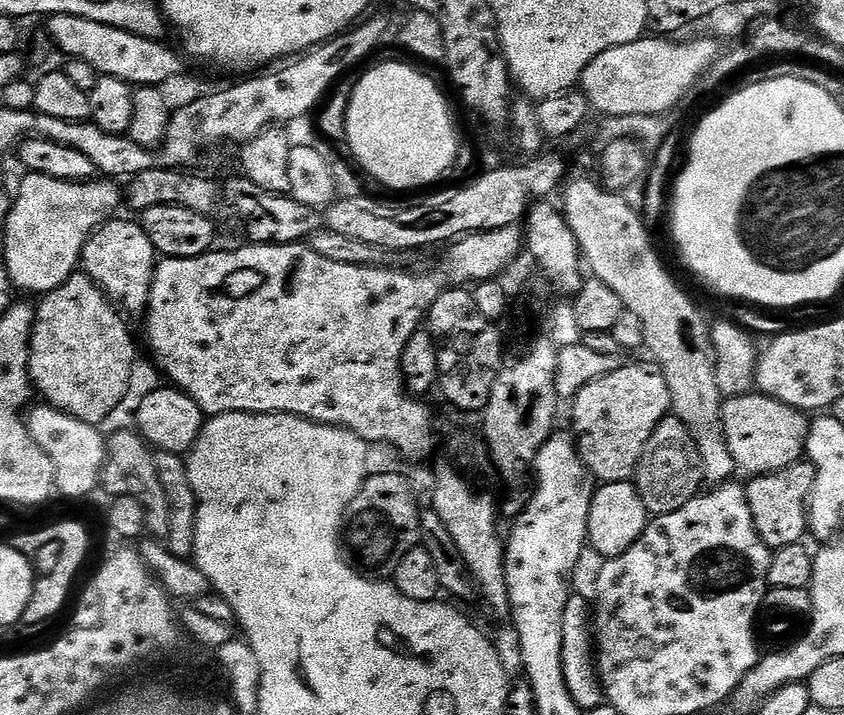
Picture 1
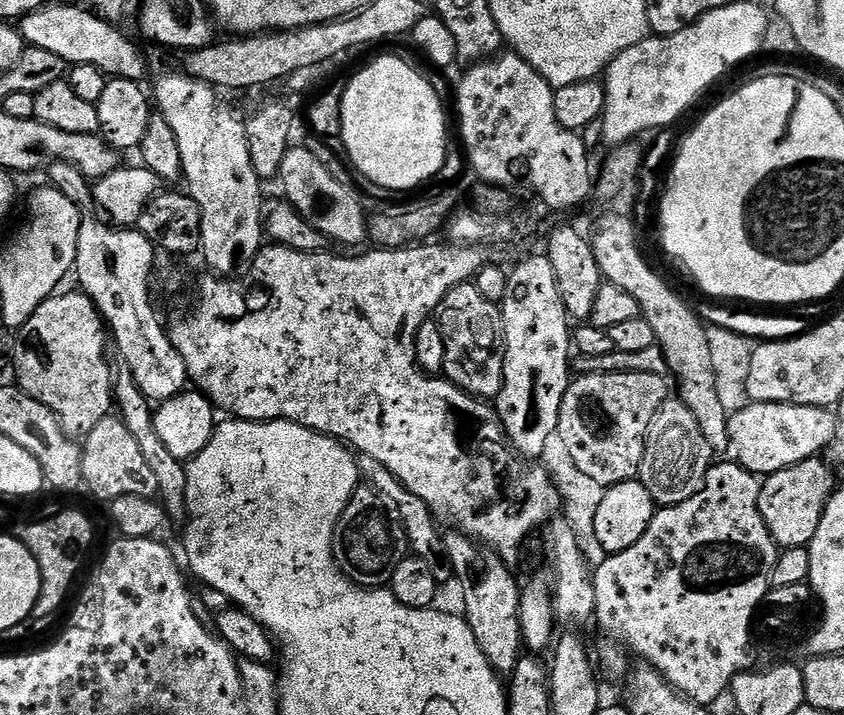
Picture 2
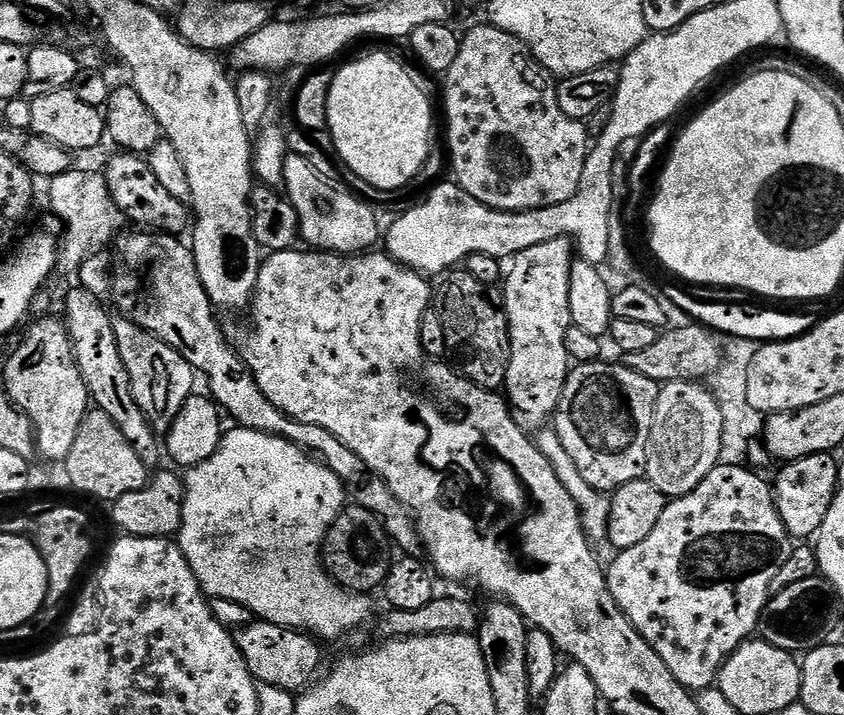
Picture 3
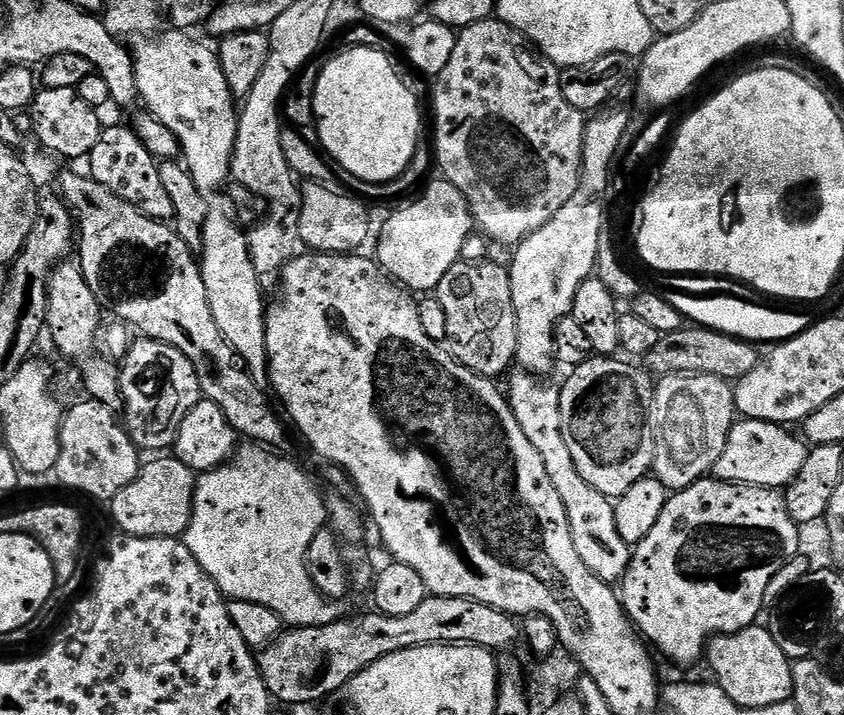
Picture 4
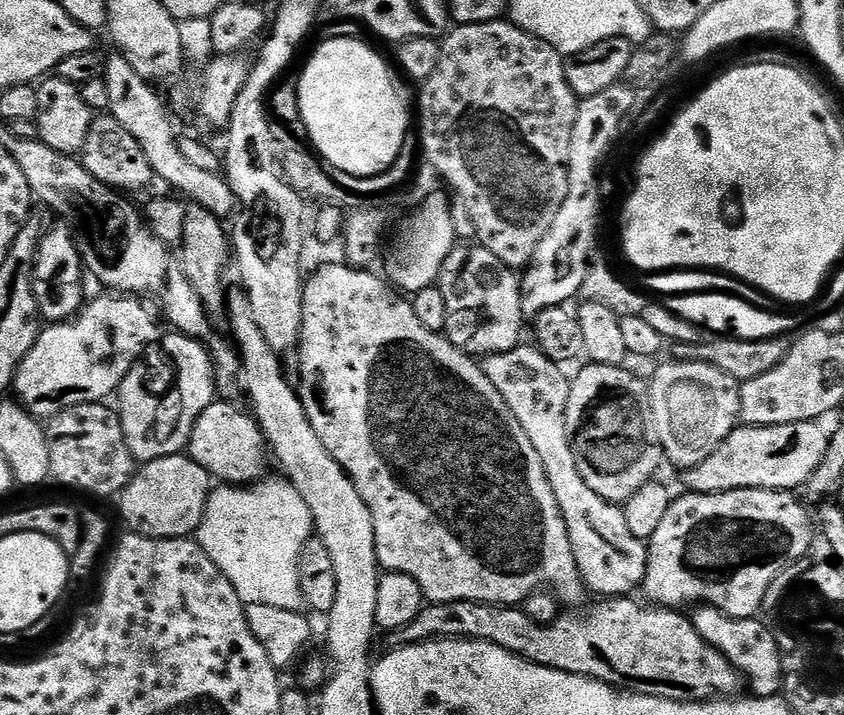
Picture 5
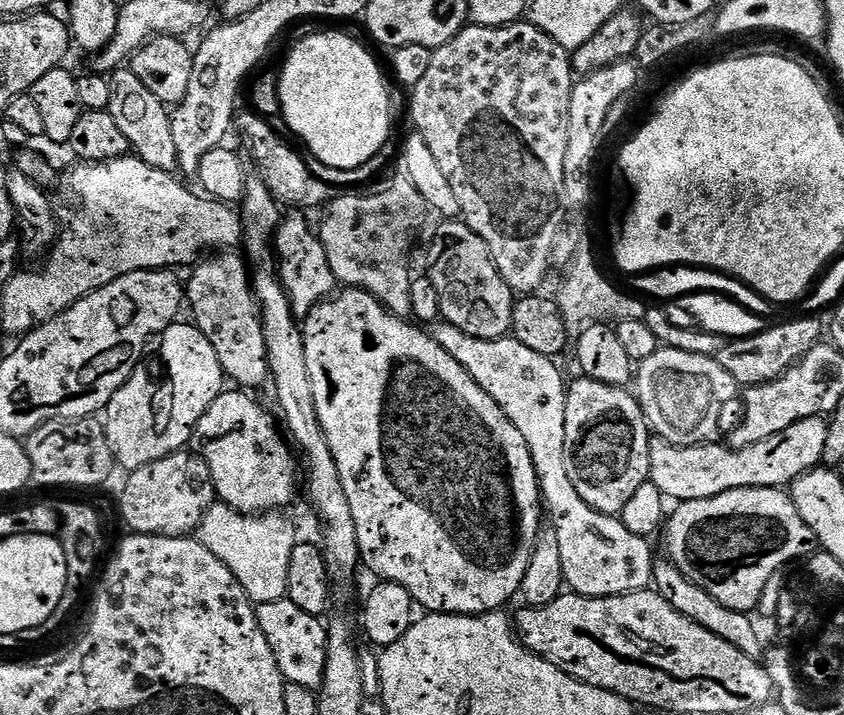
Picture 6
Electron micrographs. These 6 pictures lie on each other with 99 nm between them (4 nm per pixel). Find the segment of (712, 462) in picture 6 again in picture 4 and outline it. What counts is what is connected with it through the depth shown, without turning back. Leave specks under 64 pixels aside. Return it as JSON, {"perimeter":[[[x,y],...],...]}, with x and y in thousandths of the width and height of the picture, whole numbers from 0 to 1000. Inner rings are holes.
{"perimeter":[[[873,586],[860,613],[860,629],[855,629],[855,641],[851,641],[848,648],[847,670],[858,671],[863,677],[887,677],[899,683],[932,683],[945,657],[950,657],[950,646],[955,646],[960,631],[959,622],[938,604],[942,603],[928,593]]]}

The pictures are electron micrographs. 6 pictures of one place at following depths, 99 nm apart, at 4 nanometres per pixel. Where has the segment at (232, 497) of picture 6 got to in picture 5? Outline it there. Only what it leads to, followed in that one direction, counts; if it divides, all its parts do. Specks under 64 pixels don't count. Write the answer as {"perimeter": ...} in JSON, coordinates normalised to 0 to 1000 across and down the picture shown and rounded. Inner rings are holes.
{"perimeter":[[[252,562],[232,586],[220,632],[257,673],[270,680],[297,680],[314,664],[313,648],[320,643],[320,632],[297,575],[289,572],[288,576],[275,564]]]}

